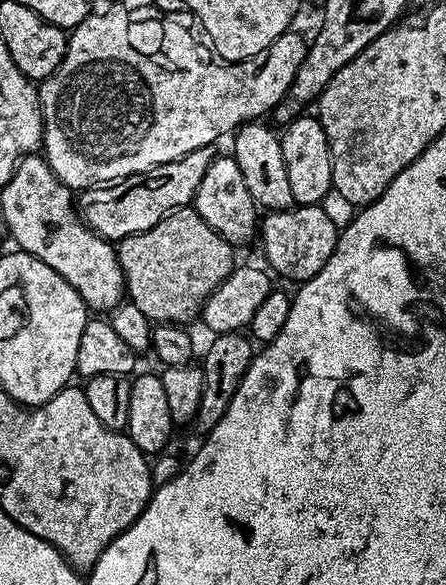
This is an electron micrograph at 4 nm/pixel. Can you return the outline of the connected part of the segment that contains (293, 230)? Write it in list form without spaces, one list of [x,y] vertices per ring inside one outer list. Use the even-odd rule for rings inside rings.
[[[295,205],[289,210],[267,213],[260,222],[262,254],[267,262],[265,265],[275,275],[278,273],[291,278],[294,284],[307,282],[312,276],[316,276],[316,272],[320,272],[320,268],[324,268],[324,264],[328,264],[328,256],[332,256],[336,248],[339,233],[340,230],[328,220],[328,215],[321,205]]]

